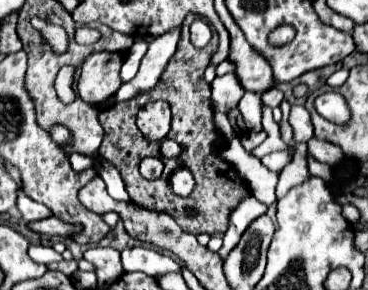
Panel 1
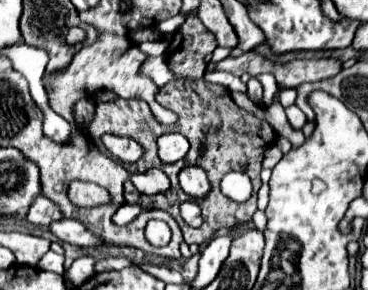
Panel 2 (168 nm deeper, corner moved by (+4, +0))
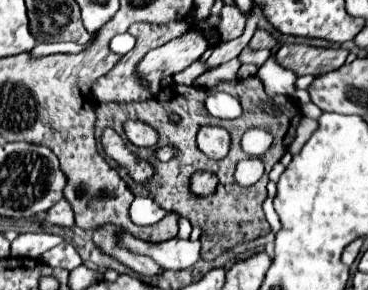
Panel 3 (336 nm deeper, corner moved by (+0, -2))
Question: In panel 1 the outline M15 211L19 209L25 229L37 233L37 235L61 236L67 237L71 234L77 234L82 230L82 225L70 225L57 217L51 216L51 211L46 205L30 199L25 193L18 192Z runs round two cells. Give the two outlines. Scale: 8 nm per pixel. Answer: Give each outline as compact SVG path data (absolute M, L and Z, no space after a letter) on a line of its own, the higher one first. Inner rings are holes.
M18 192L18 194L19 197L16 199L15 211L19 209L19 213L21 213L21 217L23 217L21 223L39 221L51 216L51 211L49 211L46 205L33 201L33 199L30 199L29 196L23 192Z
M49 216L49 218L41 219L39 221L26 222L24 223L25 229L37 233L37 235L47 235L47 236L61 236L67 237L71 234L77 234L82 230L82 225L75 224L70 225L65 223L57 217Z

